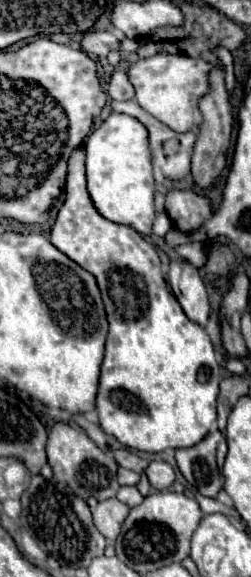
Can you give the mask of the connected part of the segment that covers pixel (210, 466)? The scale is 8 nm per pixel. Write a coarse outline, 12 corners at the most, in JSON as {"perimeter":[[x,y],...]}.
{"perimeter":[[212,429],[198,445],[176,451],[178,469],[202,495],[224,485],[216,453],[224,441]]}

